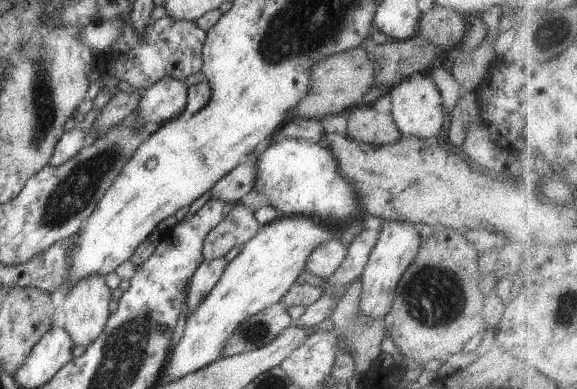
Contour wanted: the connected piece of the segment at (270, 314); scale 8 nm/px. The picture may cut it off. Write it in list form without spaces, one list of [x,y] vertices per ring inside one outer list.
[[[279,302],[246,318],[230,335],[224,358],[248,353],[274,341],[294,323],[286,308]]]

